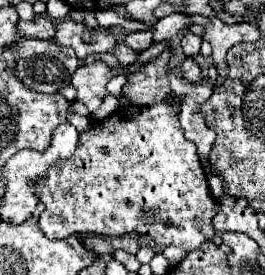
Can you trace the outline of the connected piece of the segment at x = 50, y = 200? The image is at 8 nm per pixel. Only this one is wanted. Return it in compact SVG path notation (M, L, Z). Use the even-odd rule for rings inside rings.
M157 103L151 107L119 107L103 121L93 121L79 133L79 143L69 159L49 167L49 173L33 185L33 193L45 203L39 219L41 231L50 240L69 235L145 235L159 245L175 245L183 251L195 251L213 235L211 219L217 203L209 191L195 143L187 141L179 123L179 103Z

